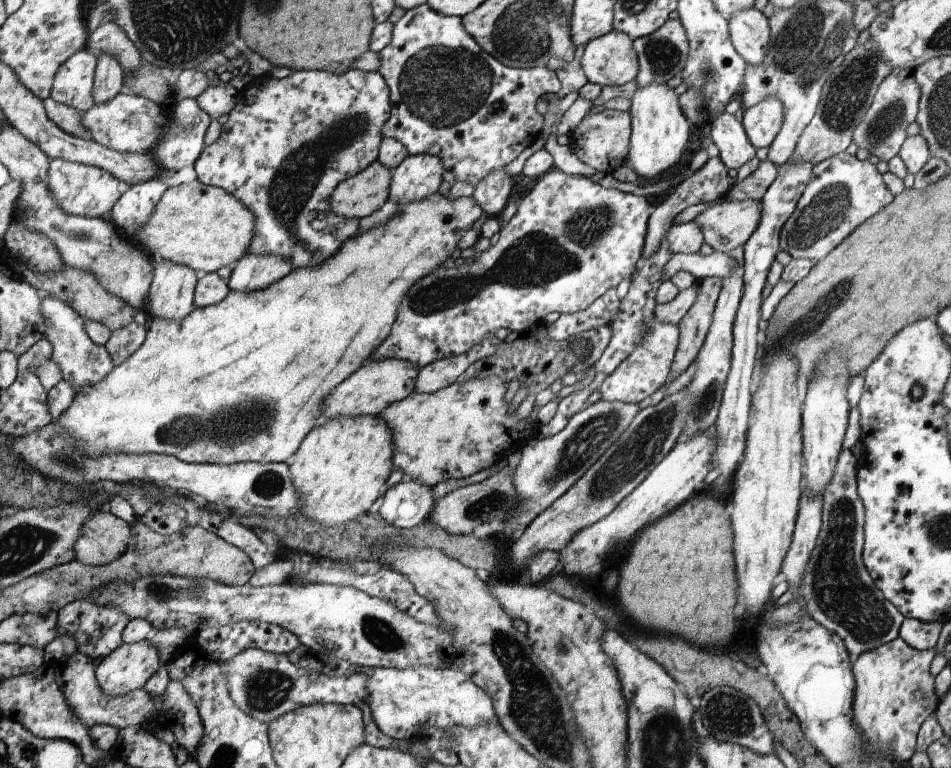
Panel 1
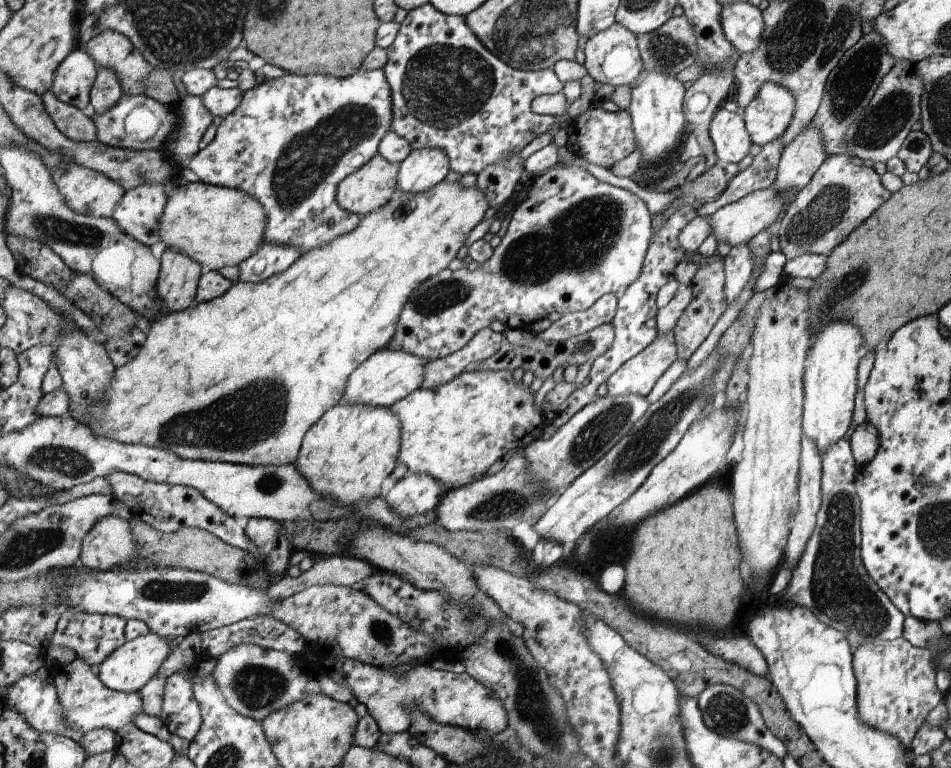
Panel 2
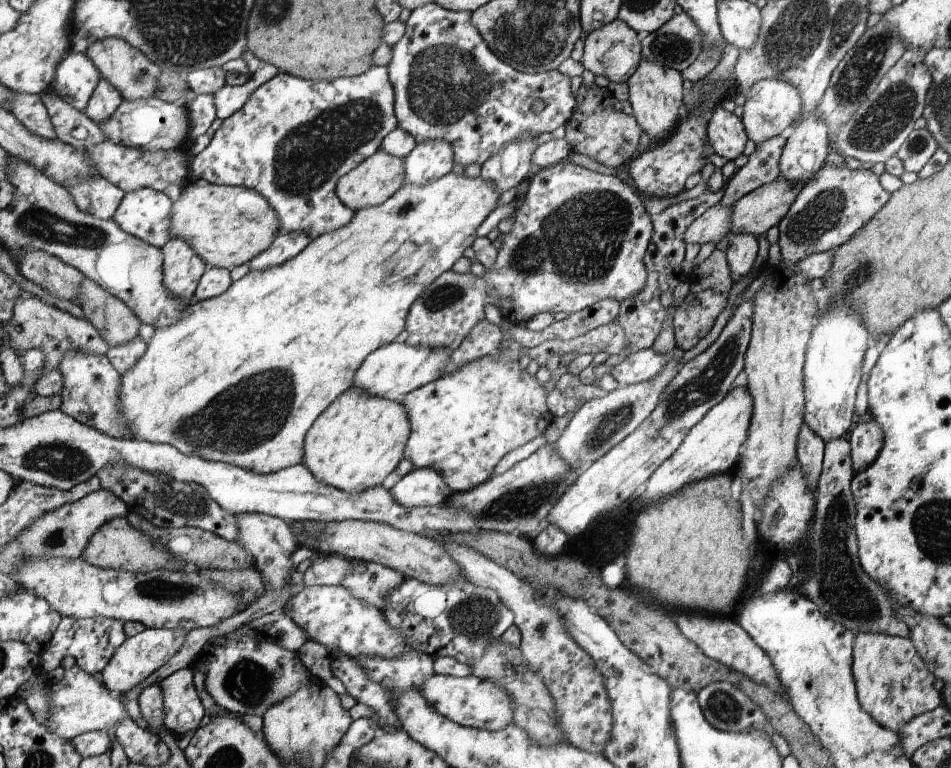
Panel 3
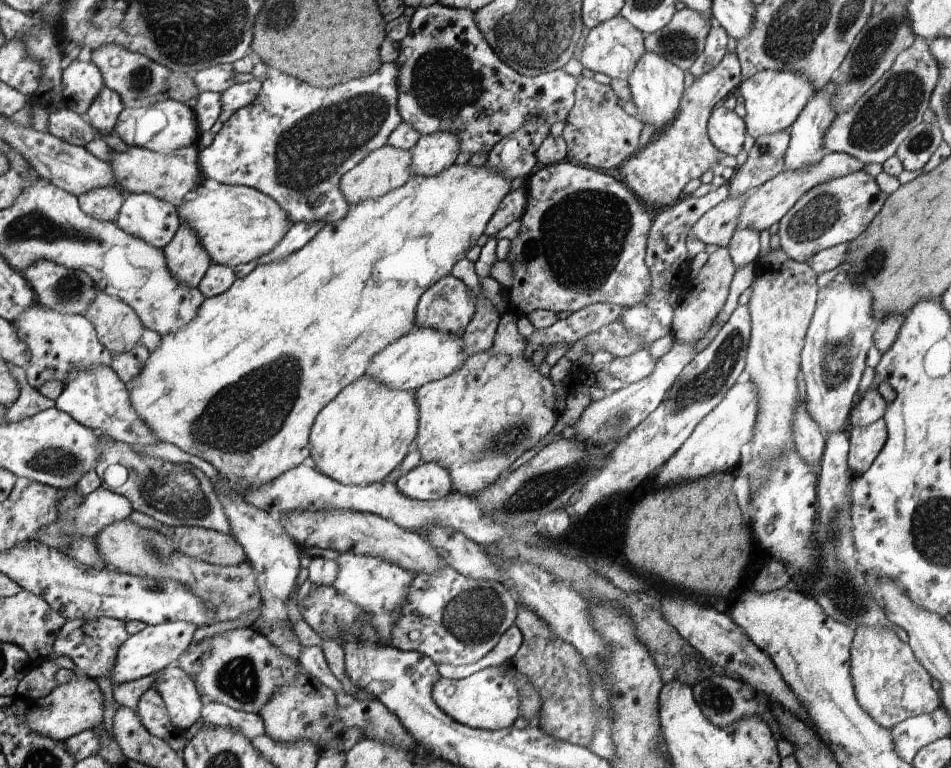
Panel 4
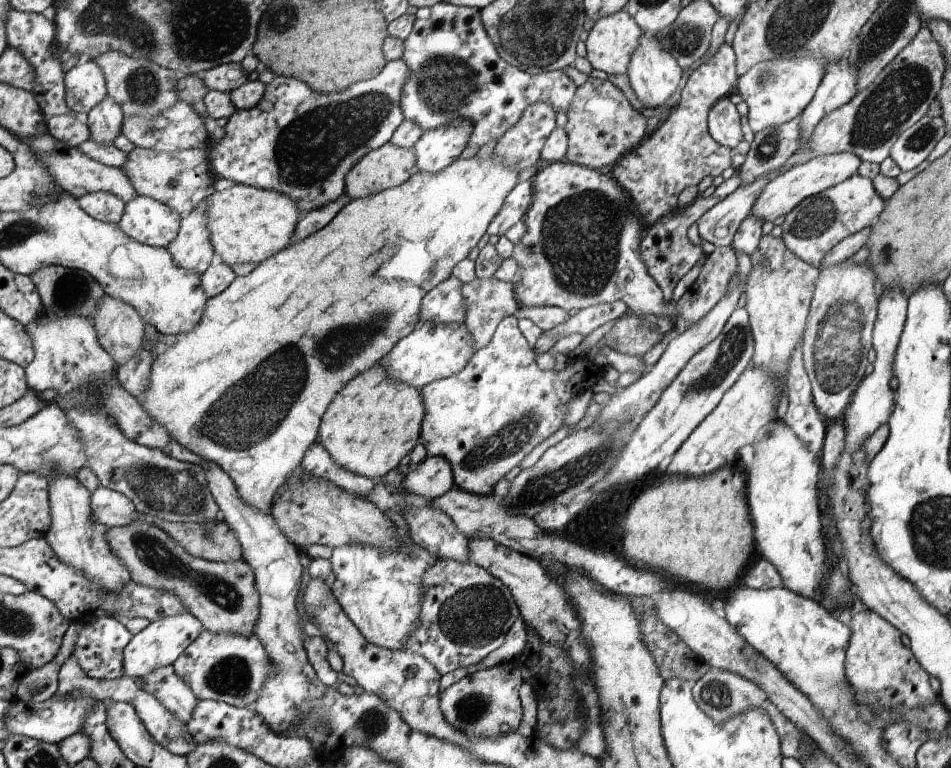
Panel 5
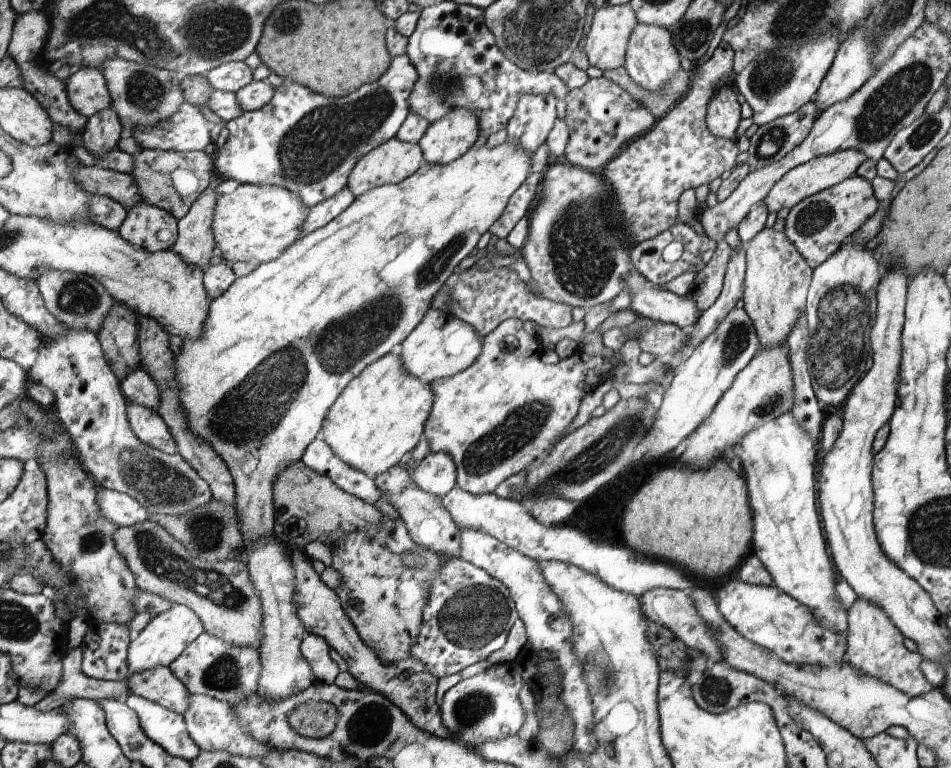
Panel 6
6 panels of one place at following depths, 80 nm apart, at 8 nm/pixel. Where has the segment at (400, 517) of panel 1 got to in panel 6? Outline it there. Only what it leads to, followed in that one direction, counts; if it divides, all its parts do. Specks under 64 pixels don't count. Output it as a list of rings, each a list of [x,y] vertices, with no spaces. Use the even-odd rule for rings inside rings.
[[[430,452],[412,473],[417,487],[442,498],[457,485],[458,474],[454,459],[445,452]]]

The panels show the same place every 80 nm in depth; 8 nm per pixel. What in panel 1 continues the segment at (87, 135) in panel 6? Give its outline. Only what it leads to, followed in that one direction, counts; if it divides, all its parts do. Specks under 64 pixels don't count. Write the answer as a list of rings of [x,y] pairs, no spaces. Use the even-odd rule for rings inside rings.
[[[114,54],[98,56],[98,68],[95,70],[94,98],[95,104],[112,101],[122,93],[126,85],[123,64]]]

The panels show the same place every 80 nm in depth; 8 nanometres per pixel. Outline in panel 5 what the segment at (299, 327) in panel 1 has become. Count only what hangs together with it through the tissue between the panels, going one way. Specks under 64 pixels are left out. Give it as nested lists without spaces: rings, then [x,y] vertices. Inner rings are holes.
[[[492,154],[486,158],[474,155],[470,158],[460,158],[438,173],[416,170],[406,182],[398,186],[382,189],[368,197],[350,200],[332,222],[318,233],[311,234],[303,241],[294,243],[267,258],[247,276],[237,276],[222,294],[210,298],[199,325],[190,332],[177,335],[176,344],[166,346],[164,354],[154,359],[151,366],[151,384],[147,392],[139,397],[140,402],[168,430],[172,440],[190,452],[198,454],[200,458],[217,462],[235,482],[242,500],[249,507],[272,516],[278,488],[284,484],[290,472],[302,464],[308,450],[318,440],[319,426],[328,405],[350,381],[386,359],[400,340],[418,328],[422,321],[423,298],[435,286],[445,281],[452,274],[452,268],[476,248],[480,238],[486,234],[486,228],[490,228],[491,222],[503,208],[503,202],[508,194],[517,185],[519,173],[513,166],[505,165],[500,158]]]

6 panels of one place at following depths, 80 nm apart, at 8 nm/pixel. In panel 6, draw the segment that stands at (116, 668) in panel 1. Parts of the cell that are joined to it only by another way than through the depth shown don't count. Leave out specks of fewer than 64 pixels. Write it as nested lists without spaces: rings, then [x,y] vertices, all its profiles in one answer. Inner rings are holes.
[[[172,603],[168,610],[156,615],[148,626],[132,639],[127,658],[130,676],[133,672],[170,666],[205,630],[203,621],[189,606]]]

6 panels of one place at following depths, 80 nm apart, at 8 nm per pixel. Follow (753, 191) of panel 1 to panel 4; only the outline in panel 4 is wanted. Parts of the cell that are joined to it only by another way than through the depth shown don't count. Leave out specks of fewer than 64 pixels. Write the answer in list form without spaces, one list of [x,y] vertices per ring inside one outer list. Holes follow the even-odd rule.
[[[789,128],[759,136],[744,164],[735,169],[729,181],[729,196],[749,194],[786,170],[785,154],[789,147]]]

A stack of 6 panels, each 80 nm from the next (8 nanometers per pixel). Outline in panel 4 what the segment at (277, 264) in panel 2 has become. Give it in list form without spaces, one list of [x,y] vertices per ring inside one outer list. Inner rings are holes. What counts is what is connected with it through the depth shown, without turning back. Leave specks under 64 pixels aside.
[[[320,219],[319,221],[300,221],[299,223],[292,224],[290,230],[286,232],[282,241],[278,246],[271,250],[270,253],[264,256],[259,261],[259,264],[264,264],[276,259],[282,259],[293,252],[299,251],[311,241],[312,238],[319,233],[319,230],[323,228],[325,222]]]

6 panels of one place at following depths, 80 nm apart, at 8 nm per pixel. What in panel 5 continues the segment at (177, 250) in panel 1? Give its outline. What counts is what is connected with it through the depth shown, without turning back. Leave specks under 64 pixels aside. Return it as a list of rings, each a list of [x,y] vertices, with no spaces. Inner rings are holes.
[[[234,185],[222,192],[213,190],[207,199],[207,225],[214,252],[220,254],[227,265],[254,262],[262,264],[267,258],[289,246],[301,218],[299,207],[287,194],[250,185]]]

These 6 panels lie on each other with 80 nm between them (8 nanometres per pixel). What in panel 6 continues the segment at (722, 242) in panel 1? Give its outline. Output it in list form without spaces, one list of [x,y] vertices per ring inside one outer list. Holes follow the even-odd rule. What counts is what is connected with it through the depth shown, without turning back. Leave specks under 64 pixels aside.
[[[846,149],[813,158],[784,174],[784,176],[774,184],[763,202],[766,203],[770,213],[777,213],[779,210],[782,210],[782,208],[791,209],[797,202],[804,200],[804,198],[812,196],[821,190],[826,190],[851,177],[866,159],[868,159],[867,154],[858,149]]]

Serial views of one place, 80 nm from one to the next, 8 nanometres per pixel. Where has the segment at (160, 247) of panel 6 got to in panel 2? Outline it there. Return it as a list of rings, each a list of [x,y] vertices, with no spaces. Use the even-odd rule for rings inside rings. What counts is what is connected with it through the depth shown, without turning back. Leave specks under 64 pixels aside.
[[[144,184],[128,189],[116,206],[113,219],[124,232],[150,247],[158,238],[160,216],[167,206],[168,186]]]

